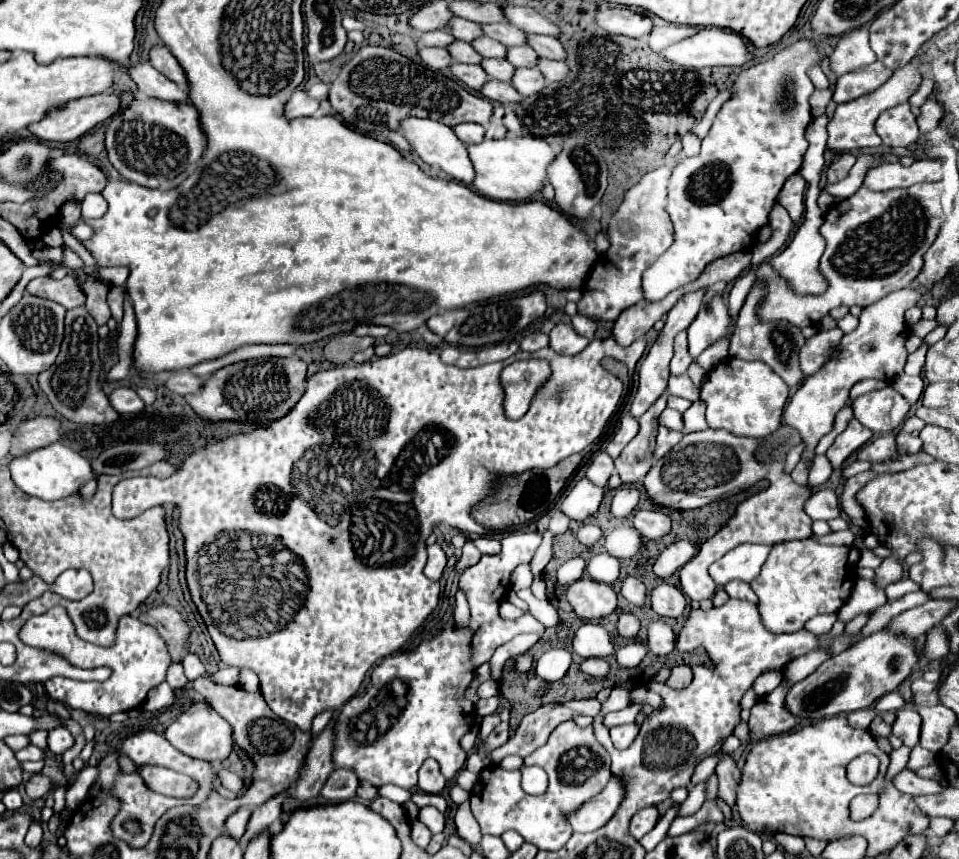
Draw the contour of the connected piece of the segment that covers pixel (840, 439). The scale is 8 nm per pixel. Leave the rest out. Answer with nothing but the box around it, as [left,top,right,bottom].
[826,418,872,468]

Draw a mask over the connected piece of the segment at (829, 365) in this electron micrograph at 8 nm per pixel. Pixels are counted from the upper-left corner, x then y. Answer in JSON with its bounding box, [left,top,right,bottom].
[784,288,928,468]

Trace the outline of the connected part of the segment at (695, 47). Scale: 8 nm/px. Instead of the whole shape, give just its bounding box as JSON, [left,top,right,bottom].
[662,28,754,68]

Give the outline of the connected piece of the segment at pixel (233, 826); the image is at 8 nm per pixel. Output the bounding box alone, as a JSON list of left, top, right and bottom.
[224,806,252,838]

